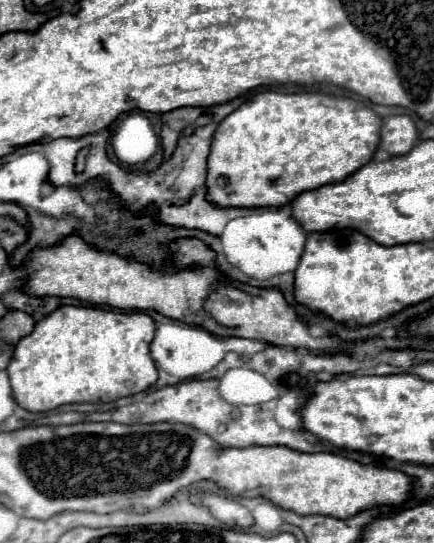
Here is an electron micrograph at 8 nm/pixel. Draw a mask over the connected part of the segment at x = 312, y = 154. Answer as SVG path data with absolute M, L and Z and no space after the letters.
M261 92L217 128L207 158L207 202L223 208L287 206L295 196L341 182L371 162L381 118L367 106L329 94Z

